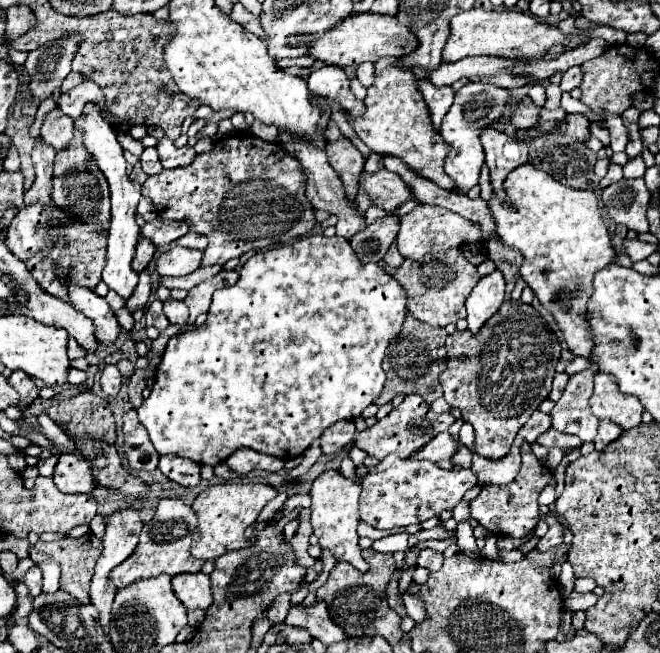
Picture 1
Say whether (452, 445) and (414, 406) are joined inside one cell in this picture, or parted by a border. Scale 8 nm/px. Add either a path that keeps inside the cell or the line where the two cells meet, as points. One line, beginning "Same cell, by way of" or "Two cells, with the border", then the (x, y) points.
Two cells, with the border (412, 457), (418, 450), (429, 444), (430, 440), (433, 440), (438, 434), (449, 431)

